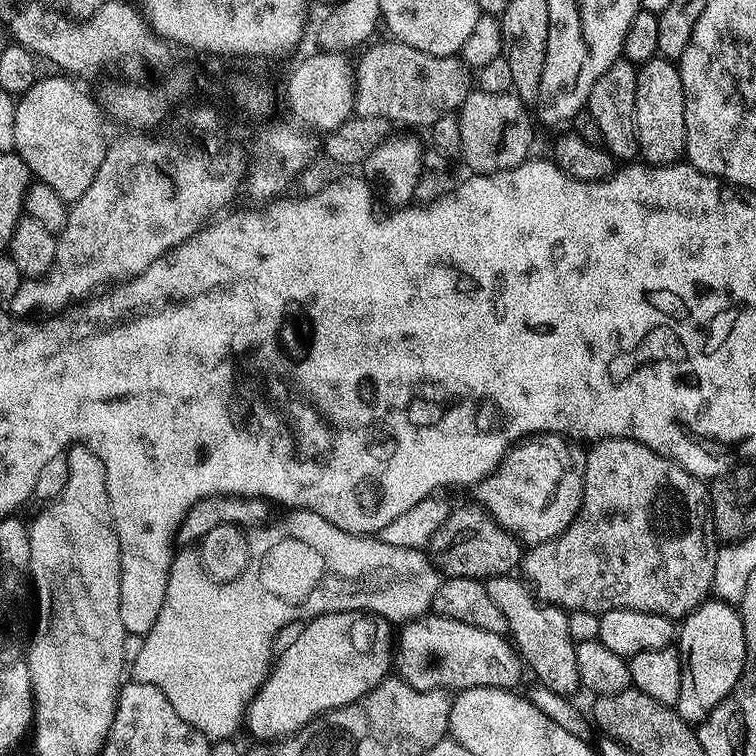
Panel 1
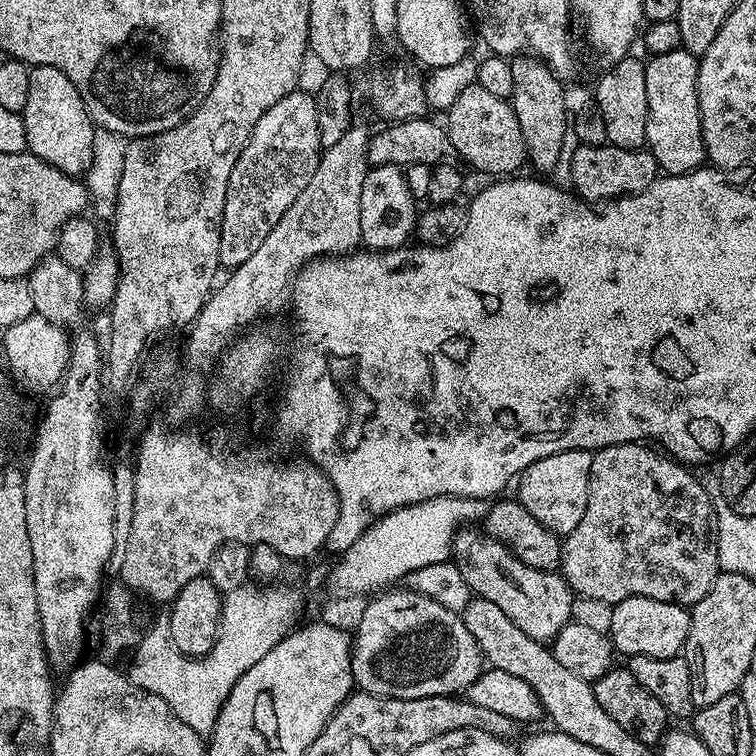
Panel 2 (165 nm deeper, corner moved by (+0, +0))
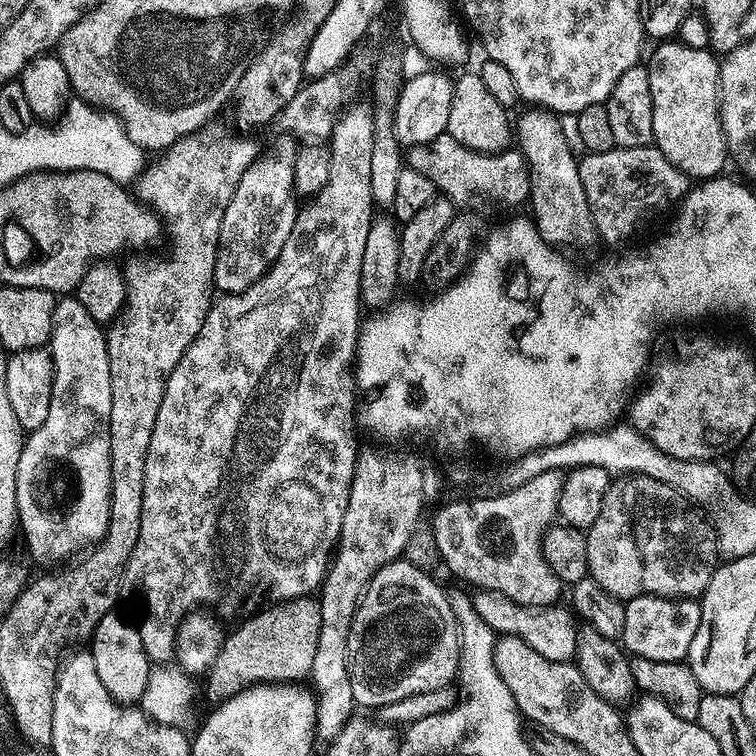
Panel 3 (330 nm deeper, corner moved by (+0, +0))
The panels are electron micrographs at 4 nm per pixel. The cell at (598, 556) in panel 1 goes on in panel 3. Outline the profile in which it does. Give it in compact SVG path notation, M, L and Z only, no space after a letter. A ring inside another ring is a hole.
M620 474L609 483L602 504L598 510L598 516L586 529L586 558L588 559L588 575L606 594L625 602L638 598L639 596L670 596L673 598L699 598L704 595L706 586L710 586L710 578L716 573L718 561L722 553L718 547L718 537L711 519L707 520L705 513L697 505L693 504L688 497L683 496L678 490L674 490L666 482L662 482L653 476L637 476L635 474Z

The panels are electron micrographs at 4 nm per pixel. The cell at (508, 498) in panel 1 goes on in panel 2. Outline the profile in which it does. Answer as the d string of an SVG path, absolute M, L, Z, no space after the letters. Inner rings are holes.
M583 448L555 452L546 458L538 458L538 462L531 464L518 477L520 504L526 506L542 526L561 538L570 535L574 526L582 522L582 514L586 514L592 457L593 453Z

